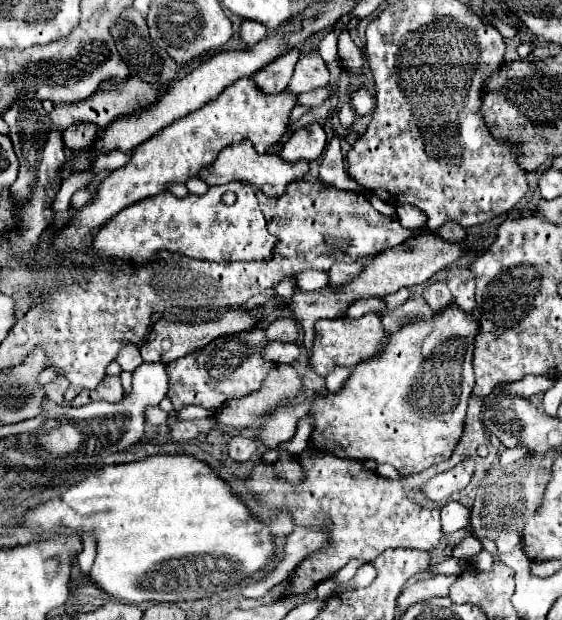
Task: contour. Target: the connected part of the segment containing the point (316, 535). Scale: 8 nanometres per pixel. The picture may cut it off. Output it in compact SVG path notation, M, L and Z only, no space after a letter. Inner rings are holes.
M295 527L293 533L287 537L285 549L283 549L281 557L277 559L273 571L271 571L267 577L263 577L263 579L259 579L259 581L247 585L247 587L243 589L243 595L245 595L245 597L263 597L271 587L275 587L275 585L279 585L281 581L285 581L285 579L291 575L291 571L295 569L295 565L297 565L303 557L307 557L307 555L311 555L313 551L325 547L325 539L329 539L329 535L327 535L323 529Z

